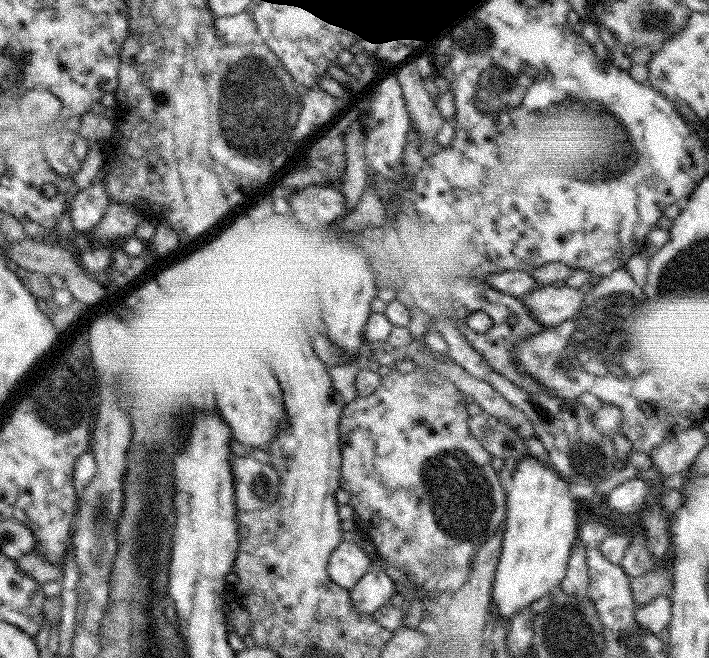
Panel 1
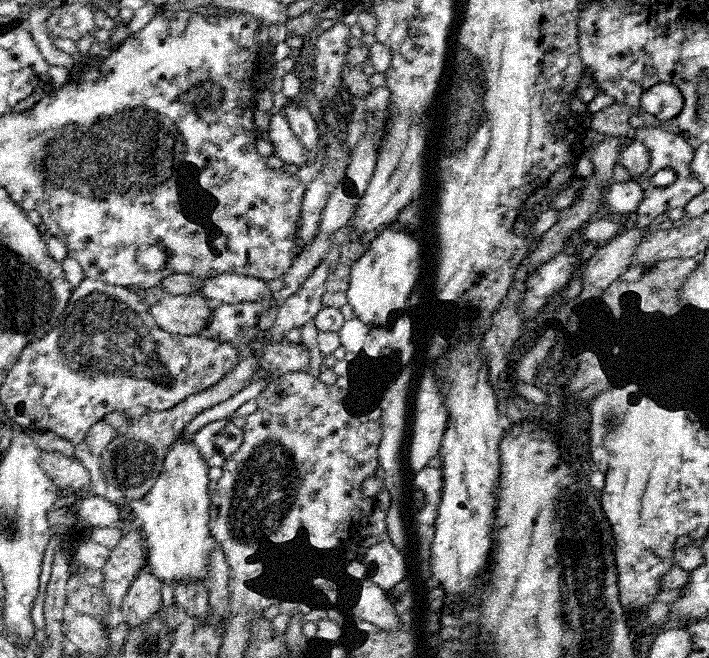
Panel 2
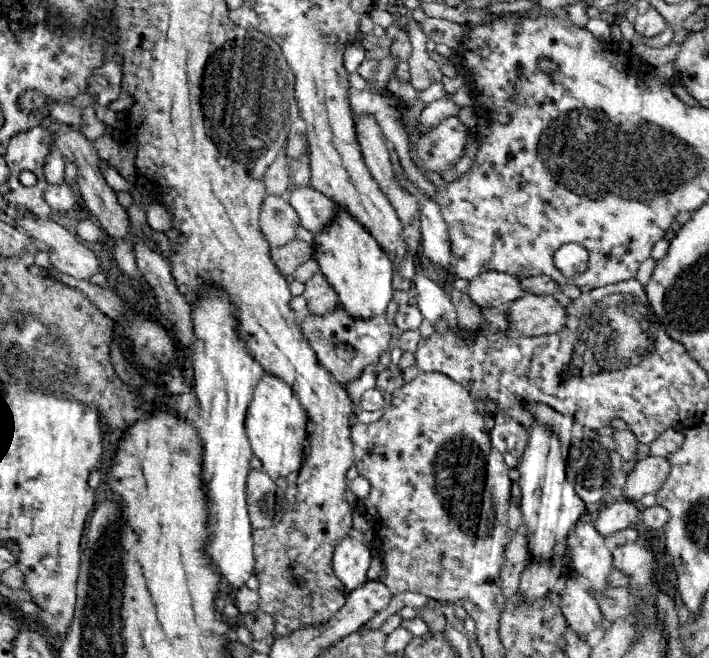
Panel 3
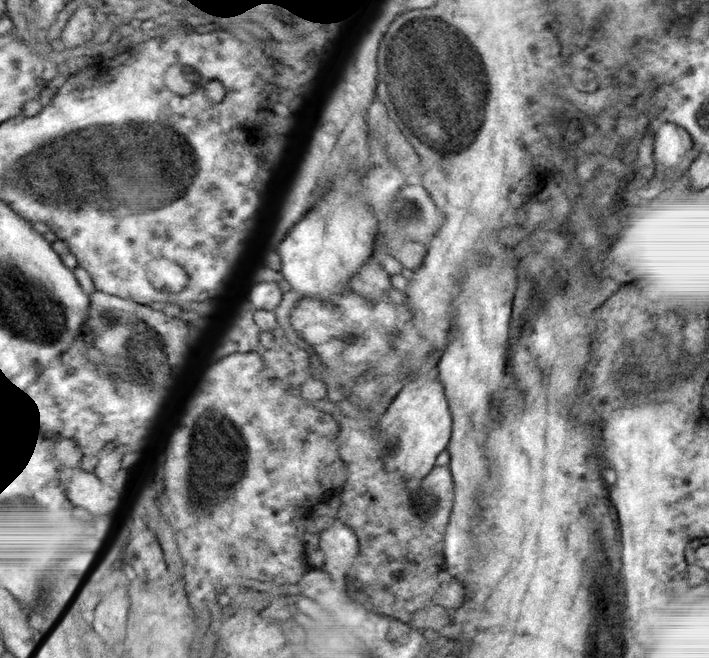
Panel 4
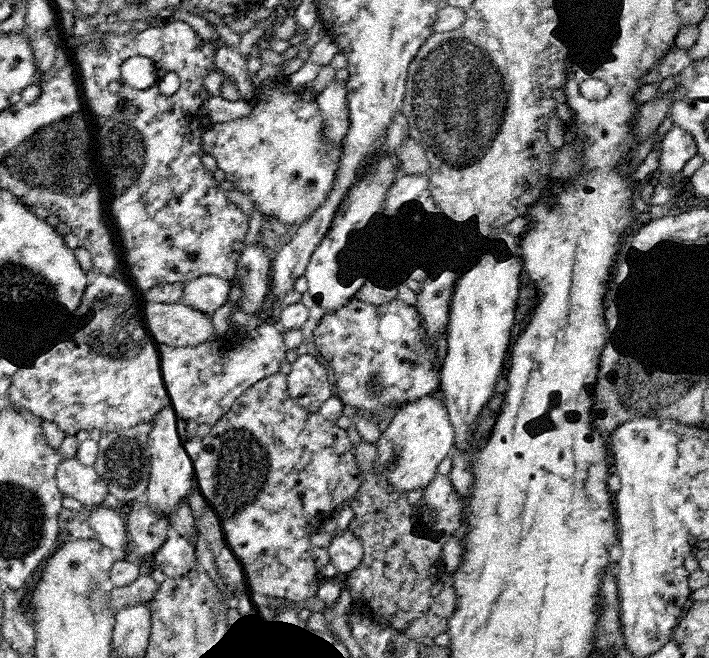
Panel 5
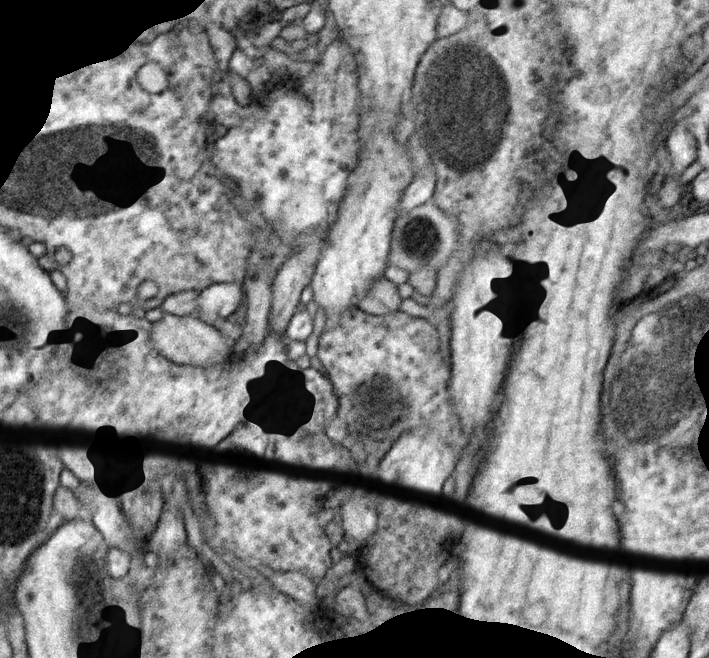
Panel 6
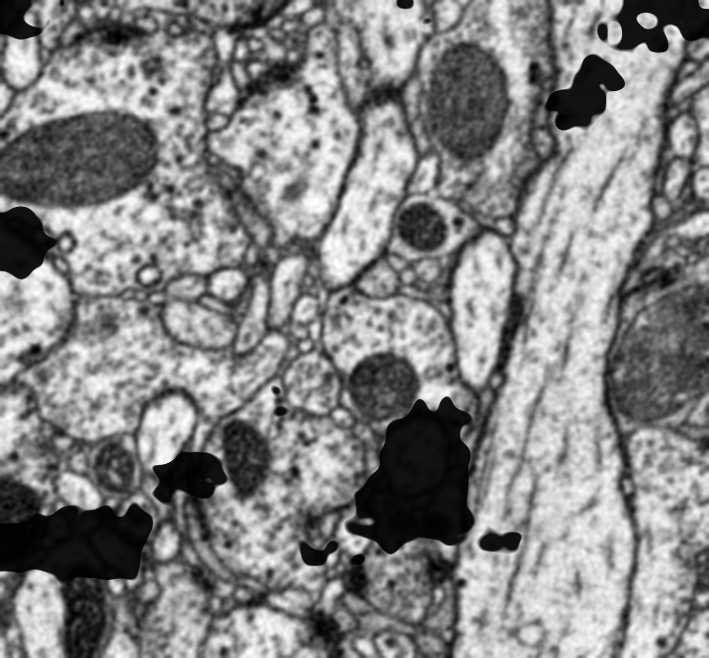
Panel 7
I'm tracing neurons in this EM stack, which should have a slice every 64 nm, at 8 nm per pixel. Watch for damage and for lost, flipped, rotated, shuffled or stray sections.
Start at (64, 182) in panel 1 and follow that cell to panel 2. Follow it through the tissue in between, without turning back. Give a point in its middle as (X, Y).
(672, 151)

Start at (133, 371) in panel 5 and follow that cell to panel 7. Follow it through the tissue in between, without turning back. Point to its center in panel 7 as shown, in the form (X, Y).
(119, 357)

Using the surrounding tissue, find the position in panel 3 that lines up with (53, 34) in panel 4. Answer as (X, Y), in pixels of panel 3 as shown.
(671, 25)

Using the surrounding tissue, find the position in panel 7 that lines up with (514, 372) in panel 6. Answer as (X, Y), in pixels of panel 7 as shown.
(517, 354)

